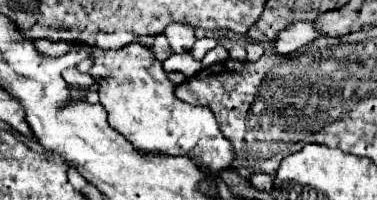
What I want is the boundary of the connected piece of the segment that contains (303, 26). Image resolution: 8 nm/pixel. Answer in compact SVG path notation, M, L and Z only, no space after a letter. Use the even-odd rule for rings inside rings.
M296 21L296 23L288 25L284 31L280 31L278 39L276 39L276 51L294 53L300 47L304 47L306 43L310 43L312 39L320 37L322 33L316 31L316 27L312 23L314 21Z

